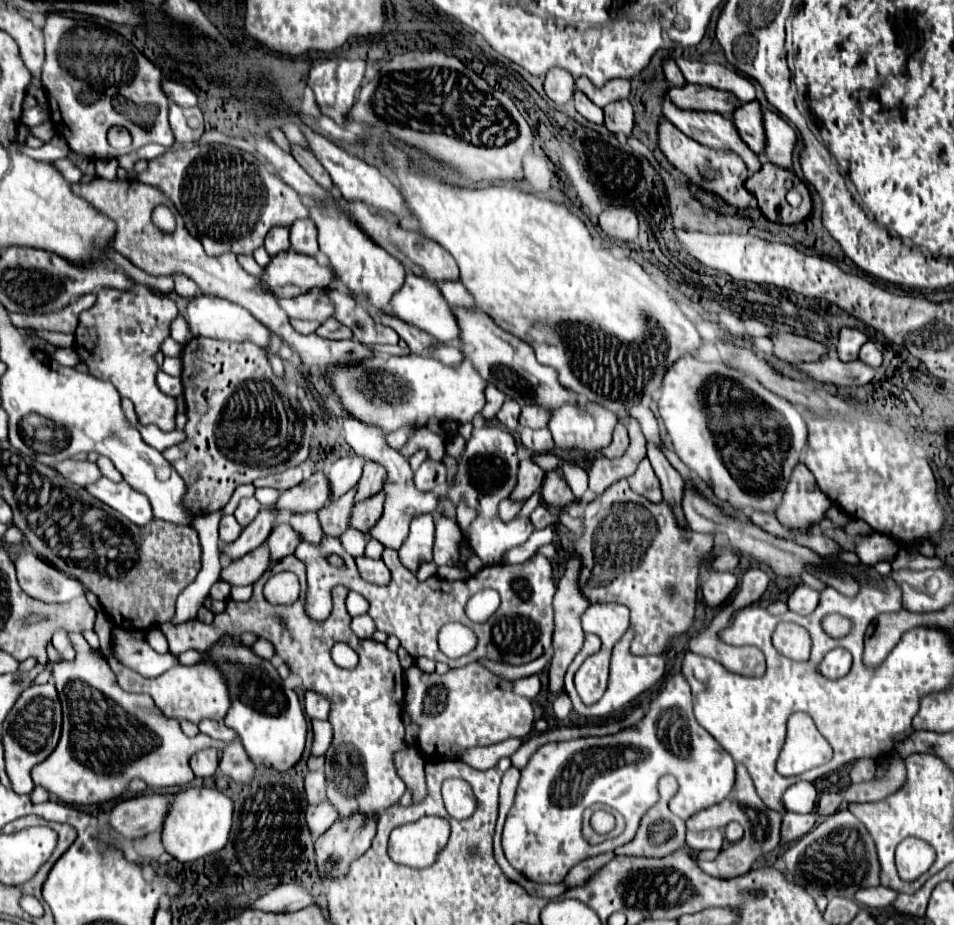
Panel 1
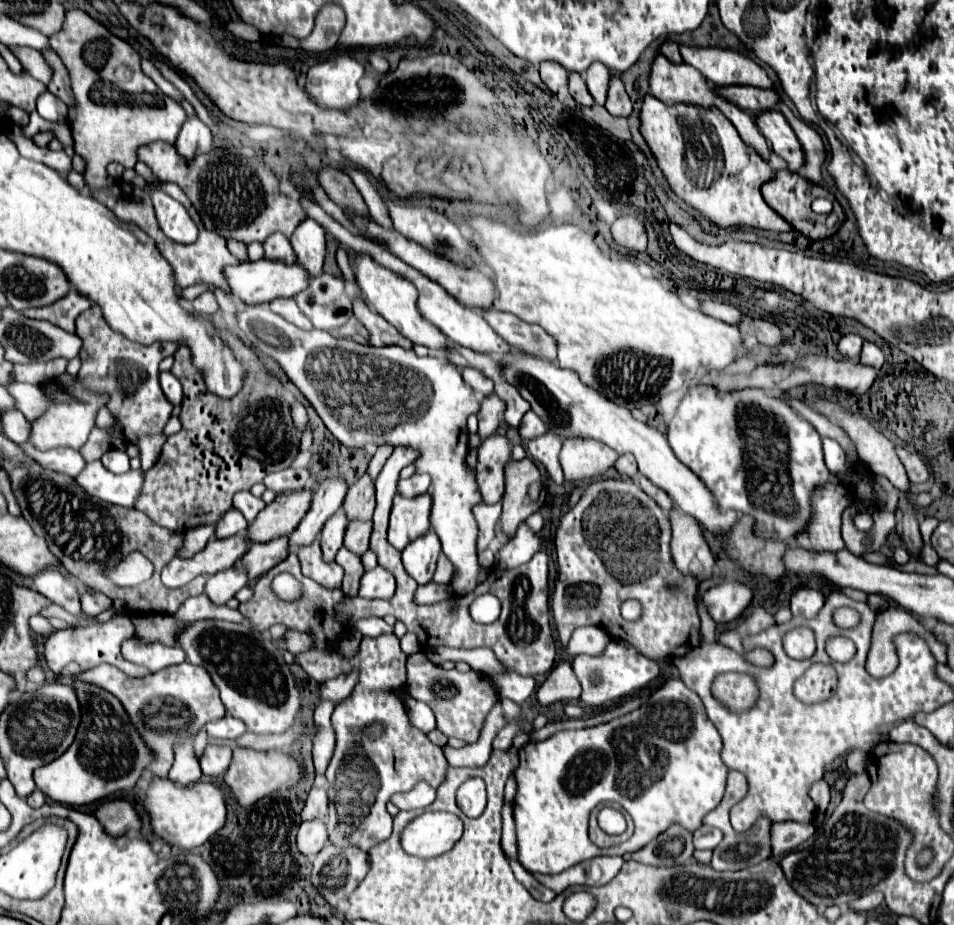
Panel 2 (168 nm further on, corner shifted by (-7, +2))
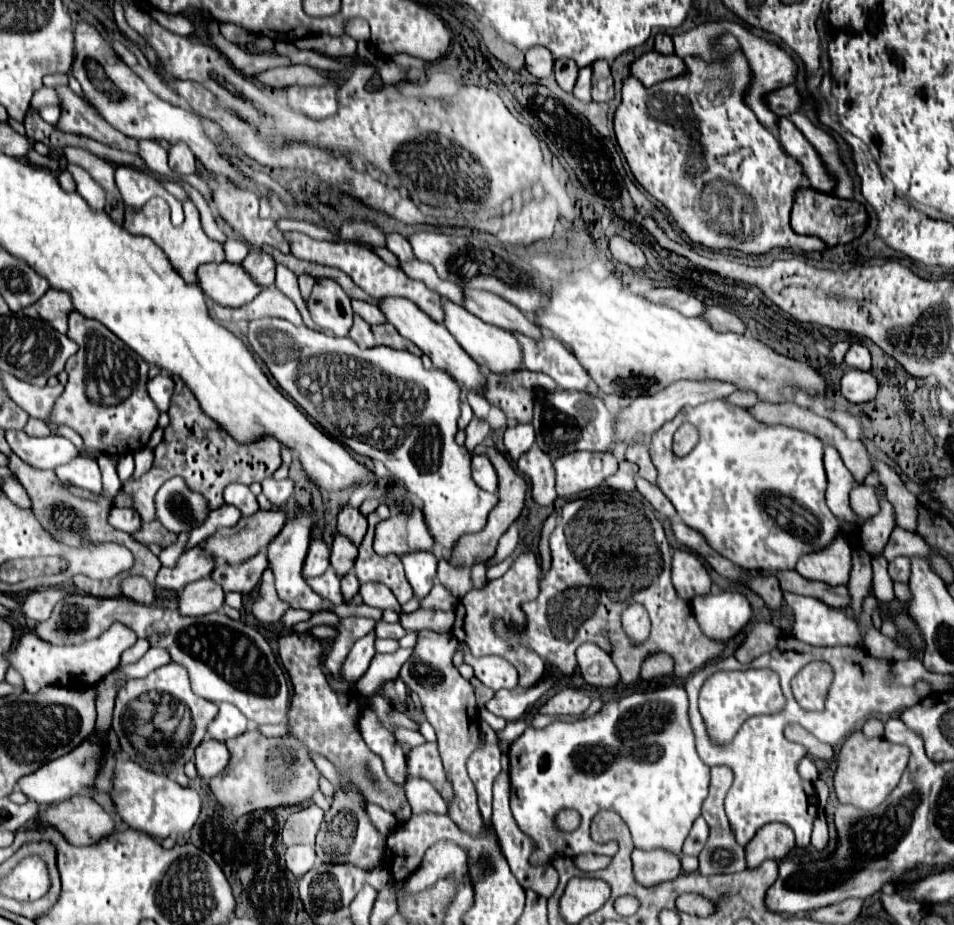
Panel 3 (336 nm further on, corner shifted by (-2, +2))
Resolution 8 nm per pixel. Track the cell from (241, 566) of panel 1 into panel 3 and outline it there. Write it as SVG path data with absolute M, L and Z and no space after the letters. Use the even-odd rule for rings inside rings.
M211 578L187 584L177 598L177 612L181 616L203 616L221 608L225 592Z

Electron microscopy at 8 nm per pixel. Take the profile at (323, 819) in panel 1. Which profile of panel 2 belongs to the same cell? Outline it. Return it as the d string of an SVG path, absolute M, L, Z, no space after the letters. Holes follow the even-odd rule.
M306 820L306 822L302 822L296 842L298 842L298 850L304 856L314 858L322 850L322 846L328 842L326 820Z

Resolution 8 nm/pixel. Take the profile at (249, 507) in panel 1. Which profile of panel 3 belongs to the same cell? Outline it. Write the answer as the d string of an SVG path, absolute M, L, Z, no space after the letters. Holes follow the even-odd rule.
M229 484L225 488L225 502L237 506L243 512L243 516L251 516L259 510L257 498L245 484Z

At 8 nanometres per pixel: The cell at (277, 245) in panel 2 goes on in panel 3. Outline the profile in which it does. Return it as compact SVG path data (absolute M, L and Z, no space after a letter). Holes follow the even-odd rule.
M265 252L247 254L241 266L259 284L259 288L267 288L275 282L275 260Z

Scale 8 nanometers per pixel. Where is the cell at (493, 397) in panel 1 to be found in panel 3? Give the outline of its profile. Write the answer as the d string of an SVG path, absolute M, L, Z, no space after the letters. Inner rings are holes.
M473 418L471 420L471 424L465 428L465 434L467 434L467 440L465 440L465 448L469 450L469 454L473 454L473 450L475 450L475 446L477 444L481 444L487 436L489 436L489 424L487 422L483 422L483 420L477 420L477 418Z

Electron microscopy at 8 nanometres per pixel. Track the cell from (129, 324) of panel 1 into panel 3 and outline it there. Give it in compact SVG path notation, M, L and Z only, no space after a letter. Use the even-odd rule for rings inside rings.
M77 310L69 312L67 336L79 350L67 360L65 370L69 382L55 402L51 420L81 434L89 450L99 450L109 456L123 456L123 452L133 454L133 450L145 448L159 418L159 410L145 390L149 364L143 364L143 358L131 352L117 336L111 336L103 324L87 320Z

